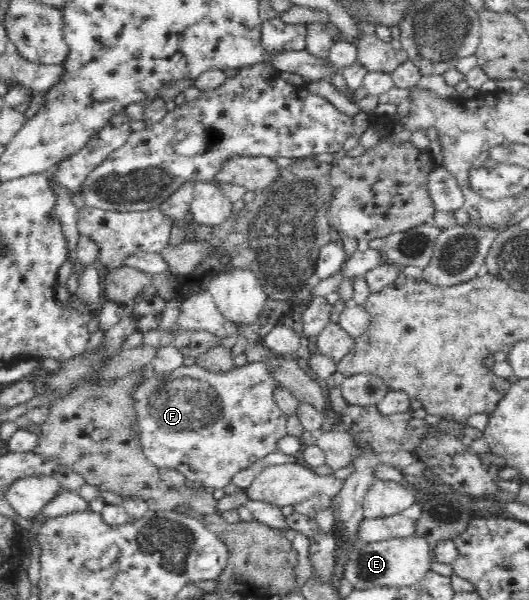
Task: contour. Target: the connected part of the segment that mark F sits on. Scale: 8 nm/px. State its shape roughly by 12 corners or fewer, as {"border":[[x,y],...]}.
{"border":[[265,363],[184,365],[132,394],[142,450],[225,488],[277,451]]}

